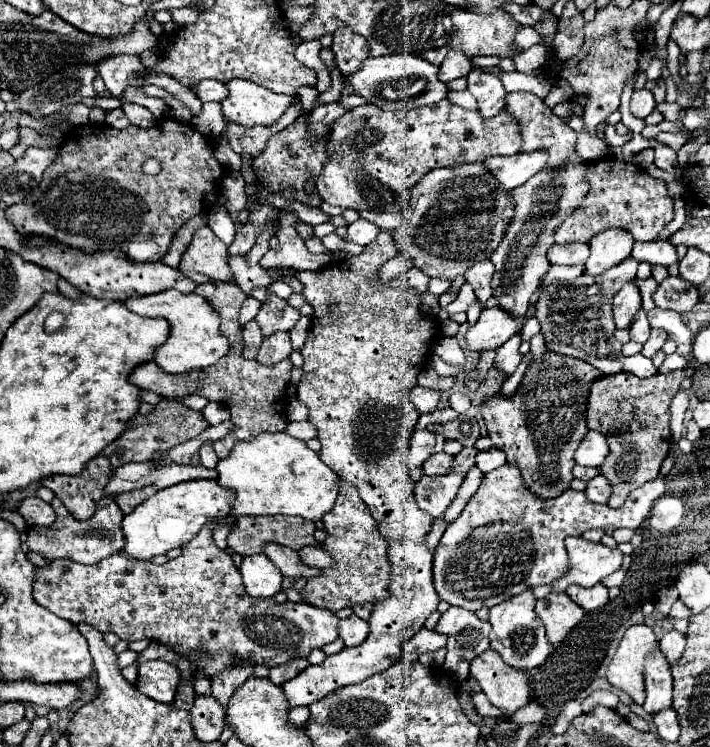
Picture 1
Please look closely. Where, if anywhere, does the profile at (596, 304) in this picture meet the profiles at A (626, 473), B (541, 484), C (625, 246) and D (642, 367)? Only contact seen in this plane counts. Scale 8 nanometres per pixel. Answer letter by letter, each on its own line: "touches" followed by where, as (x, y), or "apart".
A: touches (612, 374)
B: touches (577, 358)
C: touches (606, 270)
D: touches (623, 363)

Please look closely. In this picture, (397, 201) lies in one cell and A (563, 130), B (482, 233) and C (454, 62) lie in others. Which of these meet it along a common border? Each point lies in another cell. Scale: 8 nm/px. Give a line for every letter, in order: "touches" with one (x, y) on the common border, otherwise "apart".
A: touches (519, 126)
B: touches (435, 169)
C: apart

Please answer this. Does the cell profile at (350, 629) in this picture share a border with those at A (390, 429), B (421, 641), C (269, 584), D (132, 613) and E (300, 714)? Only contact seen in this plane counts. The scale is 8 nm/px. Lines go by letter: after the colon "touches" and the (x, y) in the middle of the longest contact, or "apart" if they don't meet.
A: touches (364, 640)
B: apart
C: apart
D: touches (337, 627)
E: apart

